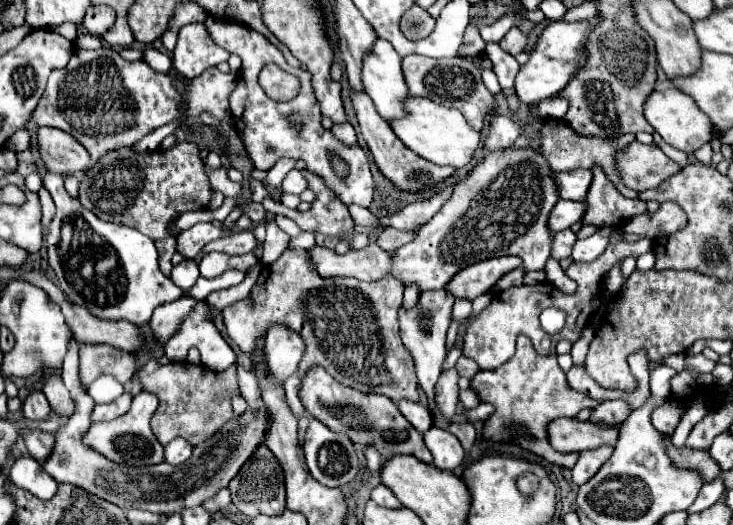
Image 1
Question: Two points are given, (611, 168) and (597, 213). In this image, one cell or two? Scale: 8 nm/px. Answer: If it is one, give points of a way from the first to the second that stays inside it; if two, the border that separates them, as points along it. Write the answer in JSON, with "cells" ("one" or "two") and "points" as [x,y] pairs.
{"cells":"two","points":[[591,169],[593,165],[600,165],[605,170],[605,173],[609,175],[609,179],[616,185],[616,188],[619,188],[623,196]]}

